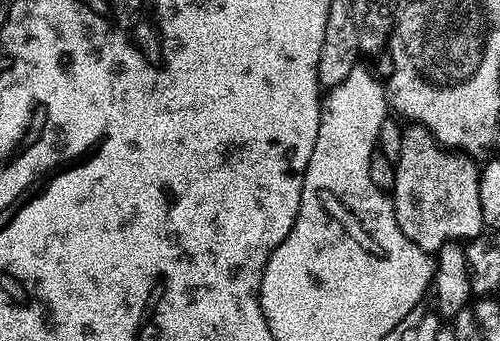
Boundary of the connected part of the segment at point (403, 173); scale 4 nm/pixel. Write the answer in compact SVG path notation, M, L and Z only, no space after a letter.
M422 124L412 125L416 126L407 125L402 131L402 147L398 153L397 162L393 163L392 166L392 170L394 170L392 201L394 211L398 216L398 227L419 246L430 252L437 251L452 237L458 237L462 240L476 237L484 230L479 195L479 163L474 163L466 155L469 153L443 144L430 133L426 126Z

